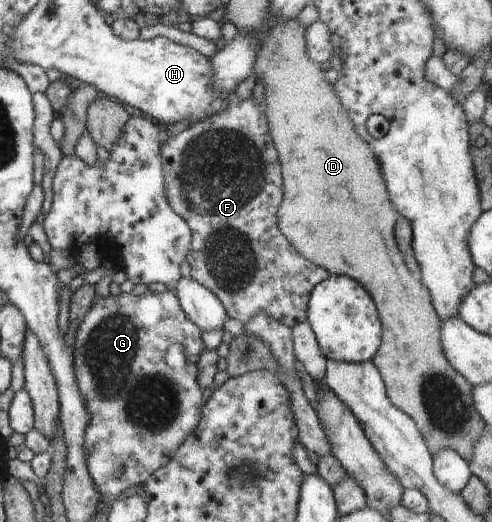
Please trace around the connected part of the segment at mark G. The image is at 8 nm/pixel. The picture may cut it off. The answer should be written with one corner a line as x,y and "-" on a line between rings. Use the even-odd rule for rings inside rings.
174,290
144,294
106,296
93,303
78,326
72,348
75,376
84,400
89,422
85,429
86,465
101,497
108,501
133,486
144,485
156,470
172,459
176,450
200,423
204,403
197,375
198,362
205,344
201,331
182,311
-
180,344
184,348
184,364
170,366
168,350

